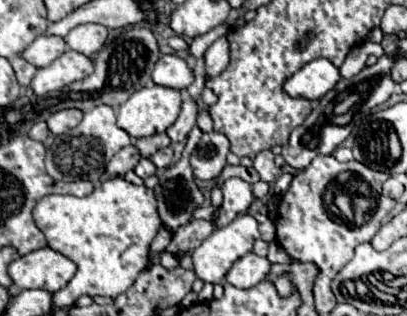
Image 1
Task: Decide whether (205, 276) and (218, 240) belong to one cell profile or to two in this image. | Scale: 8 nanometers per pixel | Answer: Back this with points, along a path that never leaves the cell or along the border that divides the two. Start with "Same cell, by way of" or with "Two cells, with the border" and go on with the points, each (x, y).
Same cell, by way of (211, 250)

